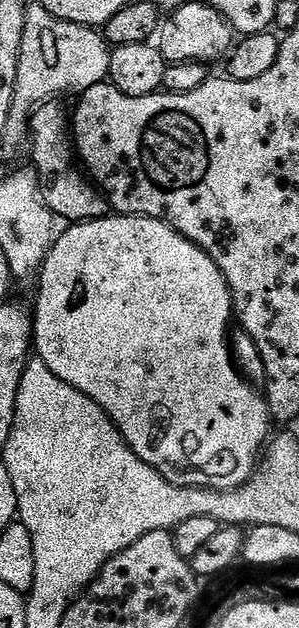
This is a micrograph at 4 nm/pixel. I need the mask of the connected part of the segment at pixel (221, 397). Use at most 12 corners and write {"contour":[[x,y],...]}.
{"contour":[[163,220],[72,223],[33,348],[182,488],[272,435],[231,291]]}

